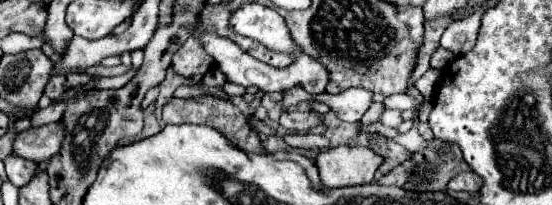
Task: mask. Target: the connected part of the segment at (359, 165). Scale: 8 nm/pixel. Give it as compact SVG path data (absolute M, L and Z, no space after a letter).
M338 146L322 150L316 156L316 168L326 188L360 186L374 180L380 160L382 156L376 156L366 146Z

